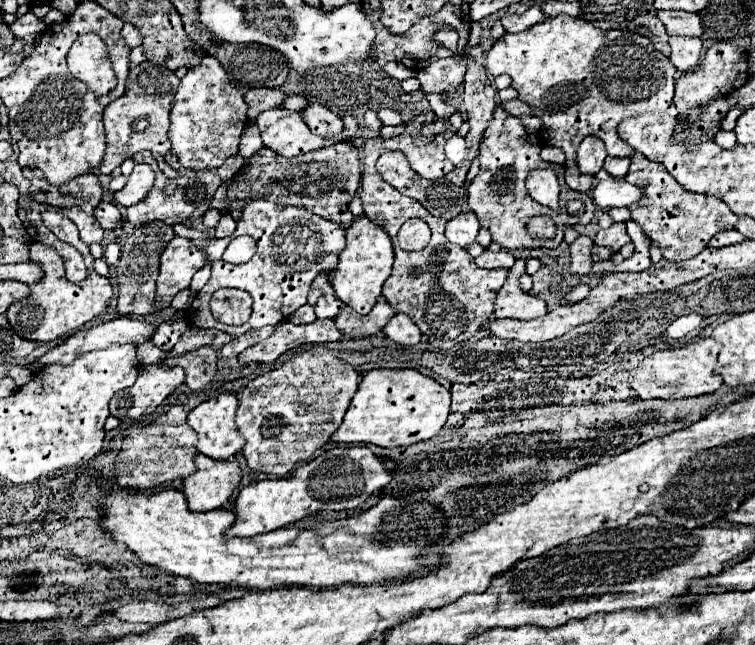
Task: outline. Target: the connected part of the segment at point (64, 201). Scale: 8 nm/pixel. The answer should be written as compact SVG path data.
M24 168L24 176L32 182L32 198L36 202L46 202L56 208L80 206L84 212L94 214L96 206L102 200L102 186L94 172L86 172L70 180L70 184L54 186L44 180L38 168Z

